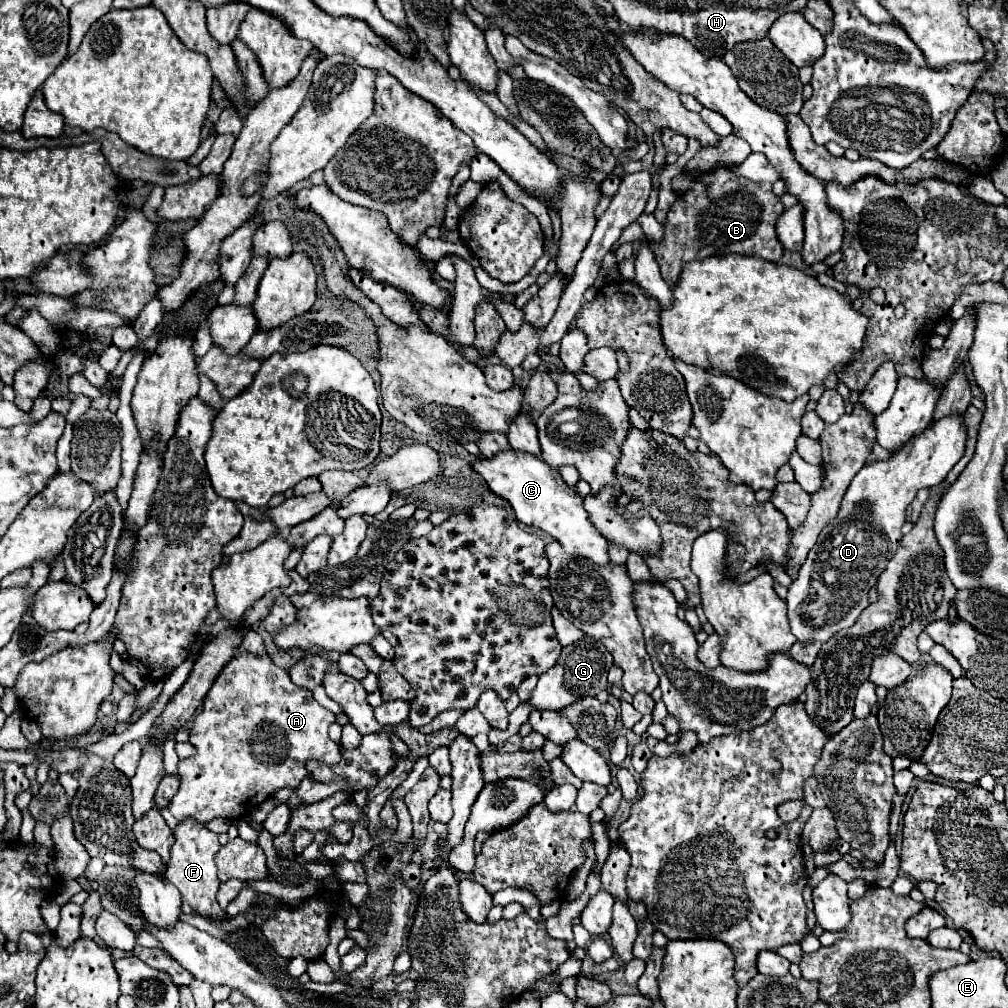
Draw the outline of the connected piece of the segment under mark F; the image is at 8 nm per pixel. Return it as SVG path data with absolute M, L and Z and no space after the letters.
M188 818L178 824L178 828L174 830L174 838L176 838L176 844L170 850L172 858L168 862L168 870L162 874L162 880L168 884L174 884L180 890L182 900L188 902L196 914L204 918L212 918L212 920L226 920L228 914L216 902L216 892L220 886L216 860L214 860L216 850L220 848L218 836L206 830L206 826Z

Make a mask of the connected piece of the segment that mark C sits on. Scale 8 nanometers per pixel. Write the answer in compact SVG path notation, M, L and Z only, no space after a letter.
M512 448L494 454L492 458L476 458L472 468L486 480L492 494L504 498L514 508L518 522L536 526L556 538L566 554L590 558L596 564L608 564L608 540L592 526L588 512L584 510L584 502L576 488L568 486L560 472L548 468L546 462L532 454L520 454Z

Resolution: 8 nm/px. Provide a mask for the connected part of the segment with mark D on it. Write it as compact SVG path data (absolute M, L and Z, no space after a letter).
M946 416L938 420L936 424L928 426L920 436L912 438L908 446L902 450L892 452L892 456L886 462L872 462L866 464L850 482L838 516L820 532L820 538L816 540L816 546L808 552L806 562L800 566L796 578L788 586L788 620L792 634L806 642L806 640L816 640L816 642L826 642L832 638L838 630L844 630L848 626L854 626L862 610L870 606L868 592L876 584L880 572L886 568L888 560L896 554L896 548L900 546L902 538L902 524L906 522L906 506L916 498L916 492L922 488L932 488L940 484L946 474L954 468L954 464L964 456L966 448L966 424L962 416Z

